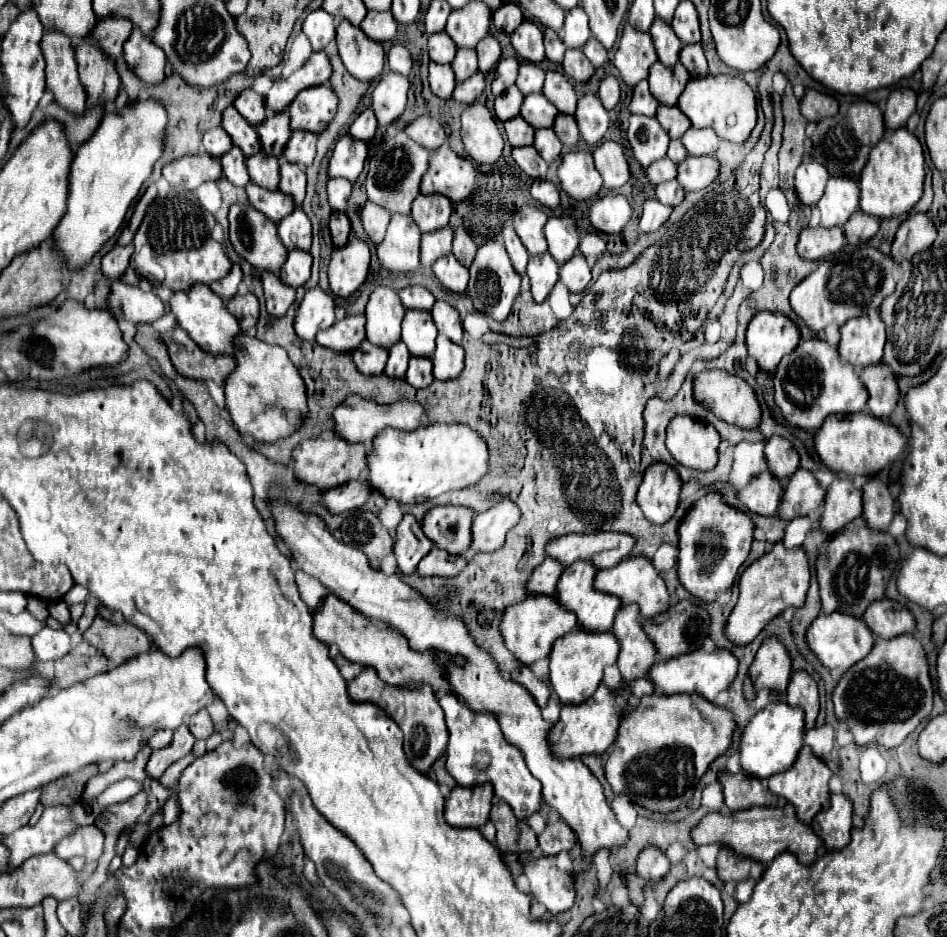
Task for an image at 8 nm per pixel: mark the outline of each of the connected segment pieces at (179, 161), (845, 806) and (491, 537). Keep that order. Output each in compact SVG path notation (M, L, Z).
M210 154L182 156L166 164L162 168L162 176L170 182L170 186L196 190L206 180L218 180L222 176L222 168L218 166L218 160L210 158Z
M830 794L830 806L814 818L814 832L824 840L828 850L846 846L852 832L852 800L844 794Z
M502 500L490 510L476 514L470 528L472 530L470 550L476 554L496 552L504 544L506 532L518 522L518 518L520 518L520 510L510 500Z

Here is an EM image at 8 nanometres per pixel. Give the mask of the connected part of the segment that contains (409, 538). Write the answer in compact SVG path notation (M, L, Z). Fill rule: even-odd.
M406 514L394 534L394 556L398 560L400 572L406 576L412 574L430 548L432 542L422 536L420 522L412 514Z

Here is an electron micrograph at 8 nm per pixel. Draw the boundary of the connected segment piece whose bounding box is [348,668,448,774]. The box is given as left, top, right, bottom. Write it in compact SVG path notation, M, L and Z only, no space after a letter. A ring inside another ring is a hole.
M364 668L358 674L358 678L354 678L348 684L348 694L354 702L370 702L370 704L382 708L400 726L400 730L404 732L406 760L418 772L428 774L430 766L444 756L444 752L448 748L448 730L446 730L442 708L438 706L438 700L434 696L434 692L430 690L430 686L424 684L418 690L394 688L394 686L388 686L386 682L382 682L378 678L378 674L374 674L374 670Z

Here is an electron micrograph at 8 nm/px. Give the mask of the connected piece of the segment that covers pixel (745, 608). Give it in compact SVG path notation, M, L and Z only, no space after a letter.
M782 542L774 544L768 554L752 562L742 572L738 582L738 604L734 606L724 626L724 636L734 646L748 646L772 618L776 618L790 606L794 608L802 606L808 584L810 584L810 568L808 568L808 558L804 550L802 548L786 550Z

